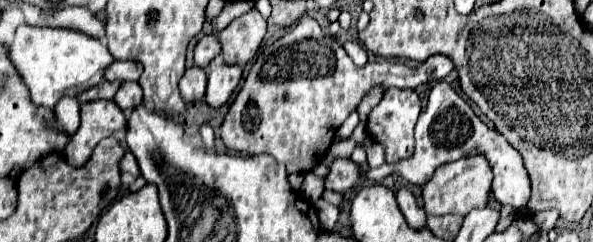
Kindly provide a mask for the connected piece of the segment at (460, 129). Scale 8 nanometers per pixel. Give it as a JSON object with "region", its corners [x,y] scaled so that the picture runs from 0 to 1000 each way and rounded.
{"region":[[[742,331],[725,372],[718,446],[712,455],[712,471],[705,488],[705,512],[702,512],[702,537],[698,537],[698,570],[702,570],[702,595],[698,595],[695,645],[678,653],[675,669],[664,669],[664,678],[648,678],[641,694],[624,694],[617,711],[621,744],[624,752],[627,744],[641,752],[654,719],[671,719],[681,744],[712,769],[715,752],[722,752],[728,736],[732,702],[742,678],[776,661],[776,653],[782,653],[789,636],[813,636],[813,645],[823,653],[823,669],[826,669],[826,686],[833,702],[833,744],[830,744],[833,818],[843,843],[863,851],[870,868],[887,860],[887,843],[894,826],[894,785],[897,777],[894,777],[894,727],[887,711],[887,686],[884,686],[884,661],[880,661],[877,628],[870,612],[863,612],[847,554],[840,554],[836,537],[823,529],[799,471],[799,455],[789,438],[789,421],[762,372],[762,355],[755,339]]]}

